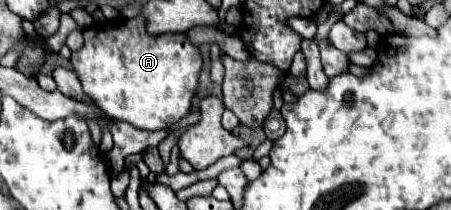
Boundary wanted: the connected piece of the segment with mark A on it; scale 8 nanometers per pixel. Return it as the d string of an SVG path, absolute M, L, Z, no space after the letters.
M125 19L125 23L109 21L103 25L93 25L83 31L85 45L73 51L71 65L81 81L83 93L109 117L127 121L143 131L159 131L181 121L191 111L191 99L199 85L201 53L195 45L187 41L183 33L169 35L149 35L145 31L143 19Z

